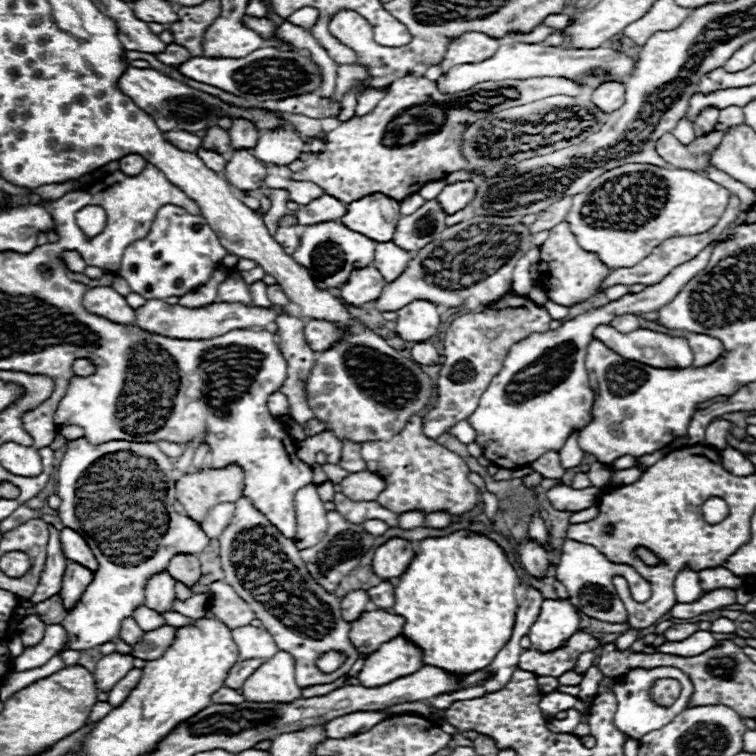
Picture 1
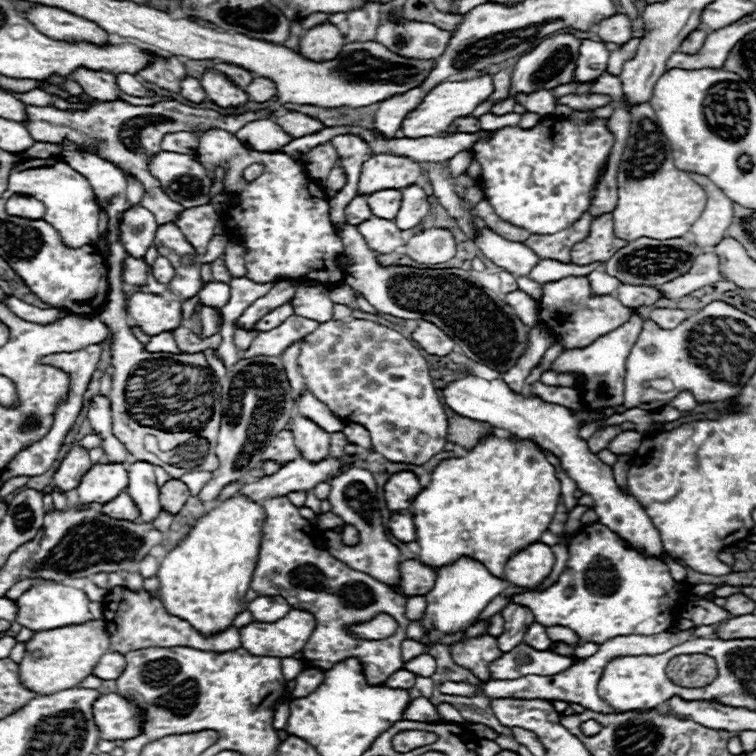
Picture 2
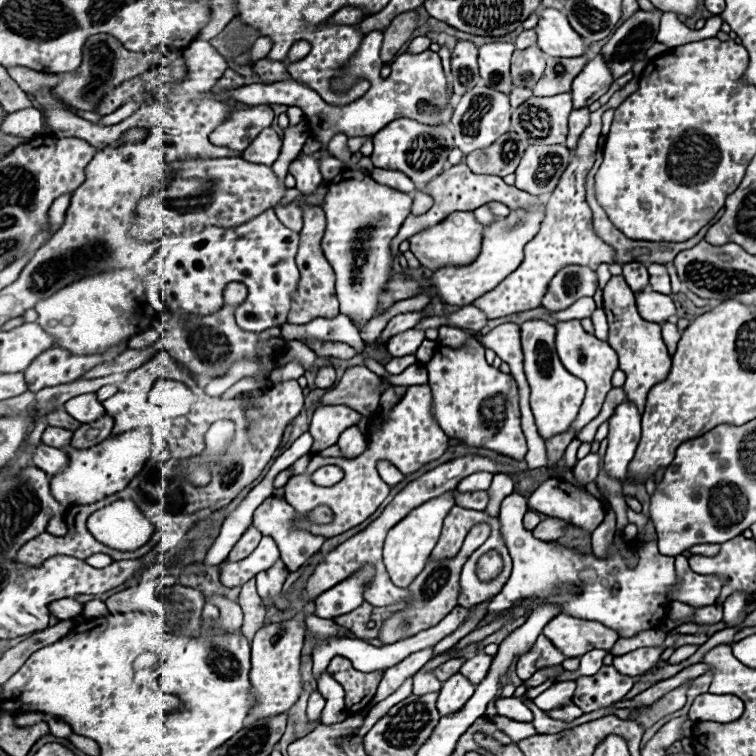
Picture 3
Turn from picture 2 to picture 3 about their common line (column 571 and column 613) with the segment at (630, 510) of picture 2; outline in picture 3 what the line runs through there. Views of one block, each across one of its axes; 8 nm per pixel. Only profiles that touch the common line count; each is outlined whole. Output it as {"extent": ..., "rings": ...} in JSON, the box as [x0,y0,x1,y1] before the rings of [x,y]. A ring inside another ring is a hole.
{"extent":[604,402,640,480],"rings":[[[622,402],[622,406],[616,406],[614,414],[608,418],[606,440],[608,450],[604,470],[616,480],[624,480],[640,440],[640,412],[632,402]]]}

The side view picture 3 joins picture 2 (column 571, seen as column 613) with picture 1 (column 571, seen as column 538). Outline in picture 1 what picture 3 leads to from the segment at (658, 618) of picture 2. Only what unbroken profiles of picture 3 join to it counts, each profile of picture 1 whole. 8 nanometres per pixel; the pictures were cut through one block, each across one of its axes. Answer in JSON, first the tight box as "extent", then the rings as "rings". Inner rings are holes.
{"extent":[556,540,650,624],"rings":[[[566,540],[562,546],[562,556],[560,556],[560,564],[556,566],[556,578],[560,578],[560,582],[566,586],[570,602],[576,610],[580,610],[582,614],[602,620],[602,622],[612,622],[612,624],[626,624],[628,622],[628,612],[622,604],[622,600],[616,594],[616,588],[612,584],[614,576],[624,576],[632,598],[638,602],[646,602],[650,598],[650,584],[630,566],[626,564],[614,564],[610,560],[606,560],[606,556],[596,550],[594,546],[582,544],[582,542],[574,542],[574,540]]]}

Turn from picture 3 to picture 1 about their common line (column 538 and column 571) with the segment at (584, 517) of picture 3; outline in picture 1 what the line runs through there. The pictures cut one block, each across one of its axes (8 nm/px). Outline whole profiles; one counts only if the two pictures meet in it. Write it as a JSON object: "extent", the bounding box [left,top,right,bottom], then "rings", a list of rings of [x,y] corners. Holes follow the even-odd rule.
{"extent":[547,486,601,512],"rings":[[[554,486],[547,492],[547,498],[556,510],[580,512],[596,504],[600,494],[601,490],[594,486],[582,490],[572,486]]]}

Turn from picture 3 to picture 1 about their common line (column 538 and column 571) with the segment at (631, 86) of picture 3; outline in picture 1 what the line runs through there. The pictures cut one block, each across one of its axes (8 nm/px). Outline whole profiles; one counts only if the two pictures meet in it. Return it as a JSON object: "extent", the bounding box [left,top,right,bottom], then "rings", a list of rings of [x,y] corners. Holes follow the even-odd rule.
{"extent":[538,220,610,306],"rings":[[[566,220],[554,226],[550,230],[548,240],[540,246],[538,270],[540,270],[540,282],[548,294],[548,300],[562,306],[574,306],[582,302],[582,298],[590,298],[590,294],[594,294],[594,290],[598,288],[598,282],[602,282],[602,278],[606,278],[606,274],[610,272],[608,266],[598,258],[598,254],[588,252],[578,244]]]}

